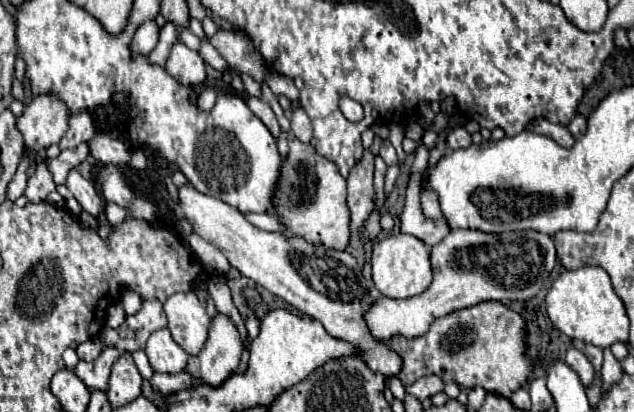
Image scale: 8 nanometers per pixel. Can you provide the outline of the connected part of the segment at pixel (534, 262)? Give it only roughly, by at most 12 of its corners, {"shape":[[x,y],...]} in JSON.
{"shape":[[450,230],[432,284],[380,296],[370,336],[418,338],[454,310],[528,300],[556,262],[548,234]]}

